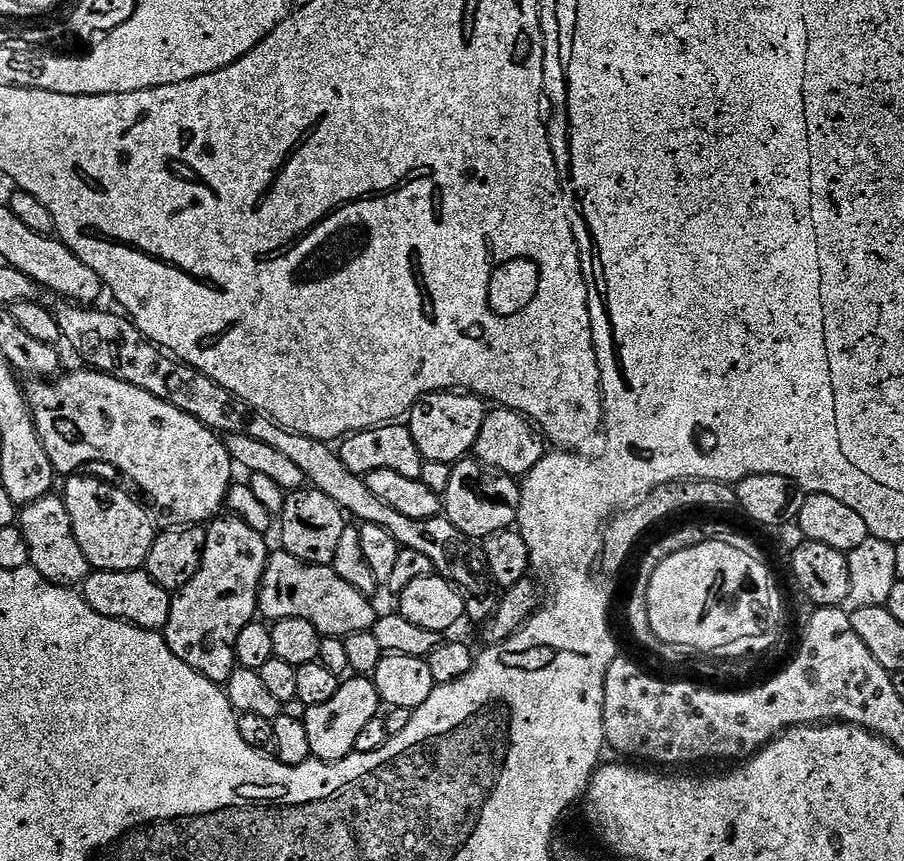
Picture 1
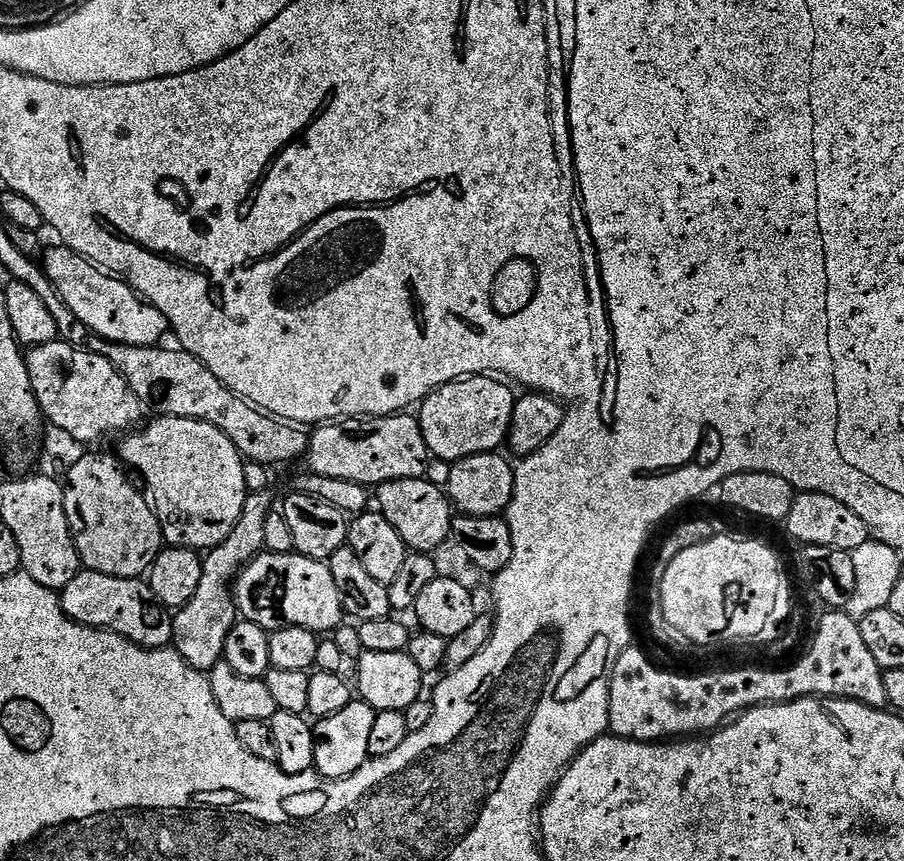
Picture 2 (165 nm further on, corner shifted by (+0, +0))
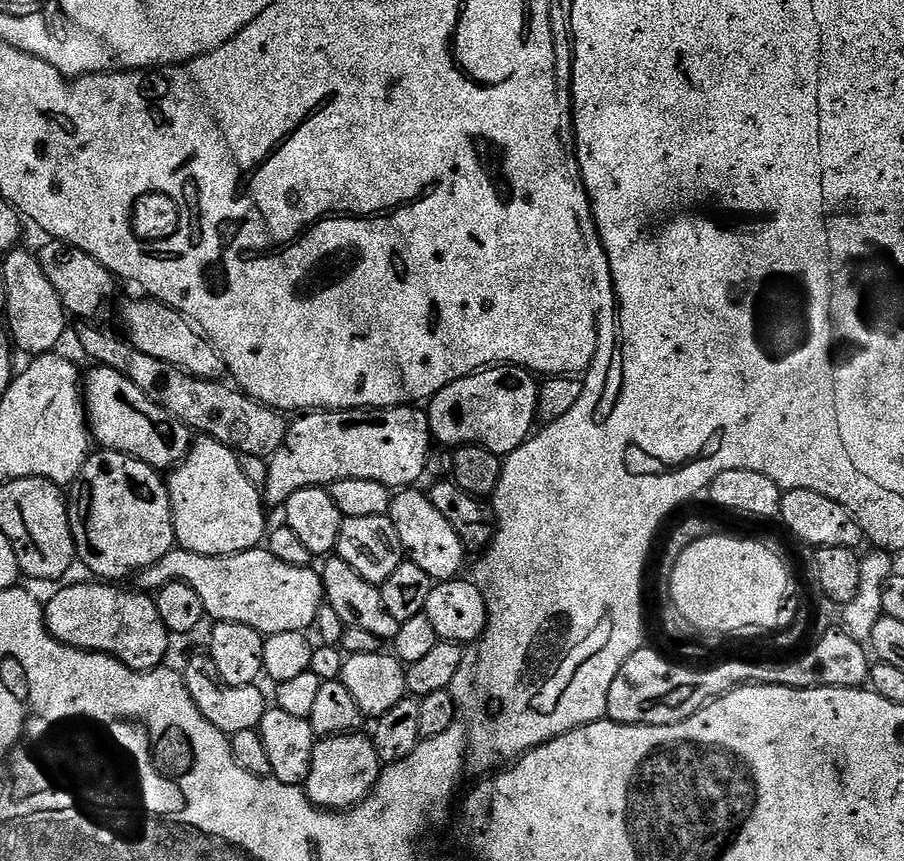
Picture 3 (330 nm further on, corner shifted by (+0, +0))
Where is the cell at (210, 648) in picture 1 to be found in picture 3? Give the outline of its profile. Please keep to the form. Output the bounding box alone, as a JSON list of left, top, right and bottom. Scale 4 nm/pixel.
[262,406,434,506]

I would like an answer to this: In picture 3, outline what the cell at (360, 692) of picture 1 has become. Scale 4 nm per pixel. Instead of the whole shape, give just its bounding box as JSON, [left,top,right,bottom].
[306,731,382,810]

